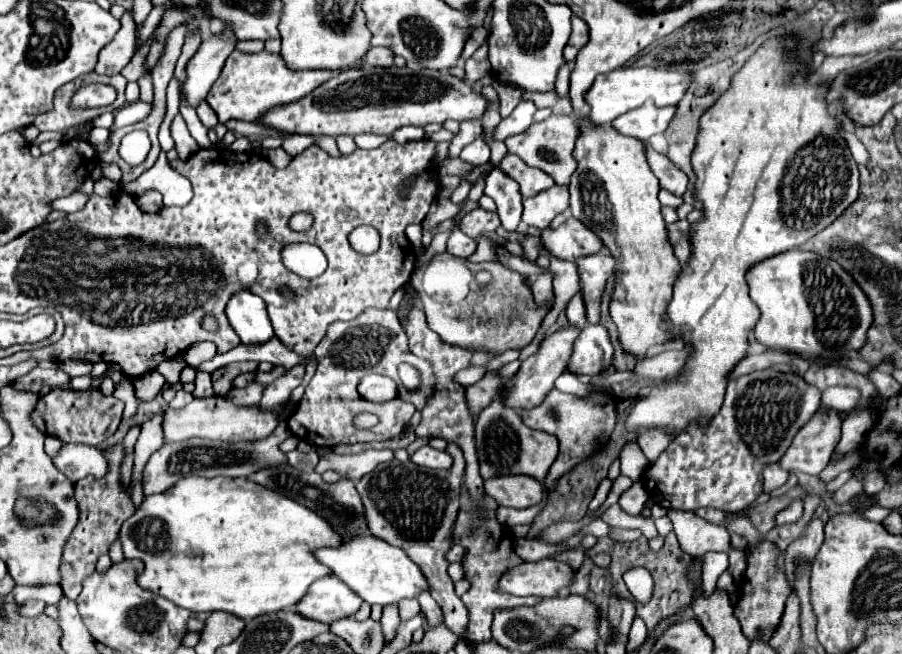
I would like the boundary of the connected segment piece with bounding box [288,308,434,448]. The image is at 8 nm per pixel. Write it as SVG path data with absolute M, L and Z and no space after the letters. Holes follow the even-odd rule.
M368 308L364 310L356 320L352 322L334 322L324 340L316 346L314 356L318 360L318 368L314 378L310 380L302 400L298 402L294 414L288 418L288 428L294 436L300 440L314 444L314 446L336 446L336 444L354 444L354 442L372 442L372 440L390 440L394 436L400 436L414 410L422 411L426 402L434 394L434 376L432 368L426 360L420 360L416 356L410 356L408 352L408 338L402 326L398 326L396 312L392 310L378 310L378 308ZM408 362L414 364L420 376L420 386L418 390L408 390L398 376L398 364ZM354 366L354 370L348 370ZM360 366L360 370L356 370ZM366 374L384 374L390 376L398 384L398 392L402 400L392 400L384 404L374 404L364 400L358 394L358 384ZM408 400L408 402L404 402ZM358 412L372 412L380 418L380 422L370 428L370 430L354 430L352 428L352 418Z

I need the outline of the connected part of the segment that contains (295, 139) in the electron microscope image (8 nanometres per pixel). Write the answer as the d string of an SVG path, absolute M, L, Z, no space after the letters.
M292 136L292 138L286 138L286 140L284 140L282 148L284 148L290 156L296 156L296 154L304 152L308 146L314 144L312 138L314 138L314 136Z

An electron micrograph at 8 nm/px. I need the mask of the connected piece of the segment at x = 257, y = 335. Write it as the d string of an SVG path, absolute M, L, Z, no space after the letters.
M248 290L232 294L226 304L226 316L244 344L262 344L274 336L264 300Z

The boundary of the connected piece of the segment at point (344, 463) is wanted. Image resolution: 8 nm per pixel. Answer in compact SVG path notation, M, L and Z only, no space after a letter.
M364 450L354 456L338 456L334 452L326 452L326 456L315 467L315 472L322 475L324 470L336 470L352 480L360 480L364 474L372 472L380 462L388 462L394 458L394 450Z

